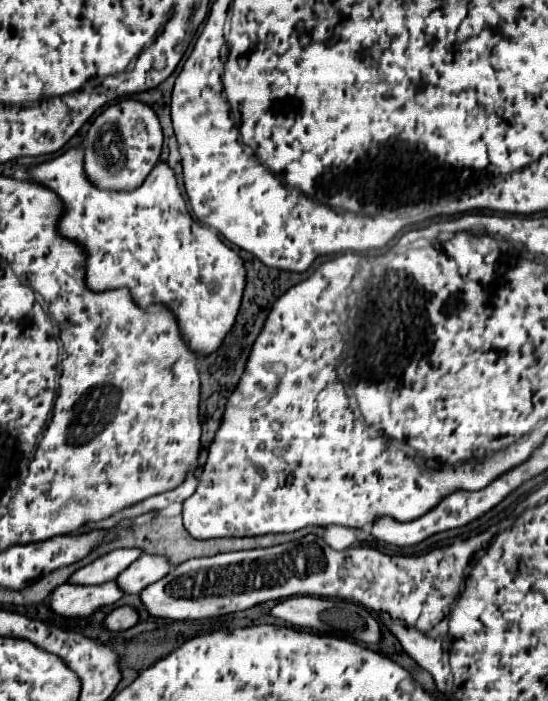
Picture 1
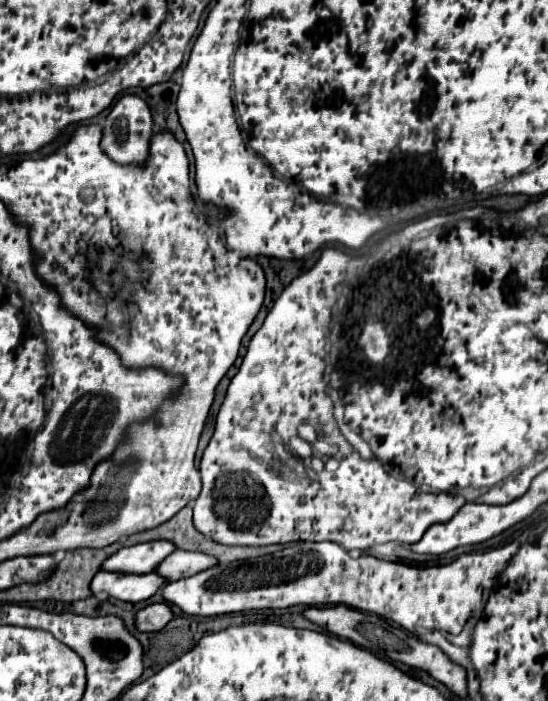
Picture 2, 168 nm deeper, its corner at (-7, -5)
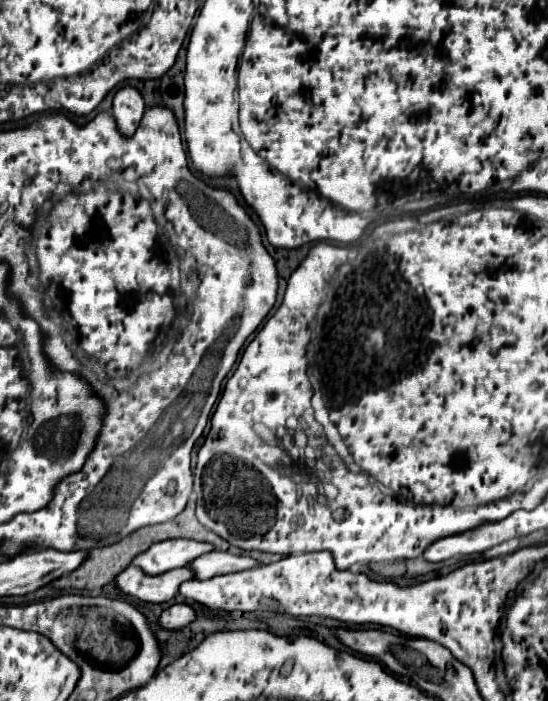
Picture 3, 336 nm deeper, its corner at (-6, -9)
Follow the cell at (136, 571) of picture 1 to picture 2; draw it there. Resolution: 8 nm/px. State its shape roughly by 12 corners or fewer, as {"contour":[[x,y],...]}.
{"contour":[[175,550],[157,568],[169,582],[219,564],[203,552]]}

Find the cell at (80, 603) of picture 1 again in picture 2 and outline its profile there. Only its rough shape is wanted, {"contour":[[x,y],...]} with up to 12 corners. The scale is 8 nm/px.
{"contour":[[101,570],[93,594],[125,602],[149,600],[167,578]]}

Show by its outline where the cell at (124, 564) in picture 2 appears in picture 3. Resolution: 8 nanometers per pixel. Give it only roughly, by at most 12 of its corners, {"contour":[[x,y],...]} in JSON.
{"contour":[[164,540],[132,560],[162,574],[214,548],[196,540]]}

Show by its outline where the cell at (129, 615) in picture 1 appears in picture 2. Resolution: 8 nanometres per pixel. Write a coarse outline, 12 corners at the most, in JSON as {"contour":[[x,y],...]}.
{"contour":[[149,604],[137,612],[141,632],[157,632],[171,618],[167,604]]}

